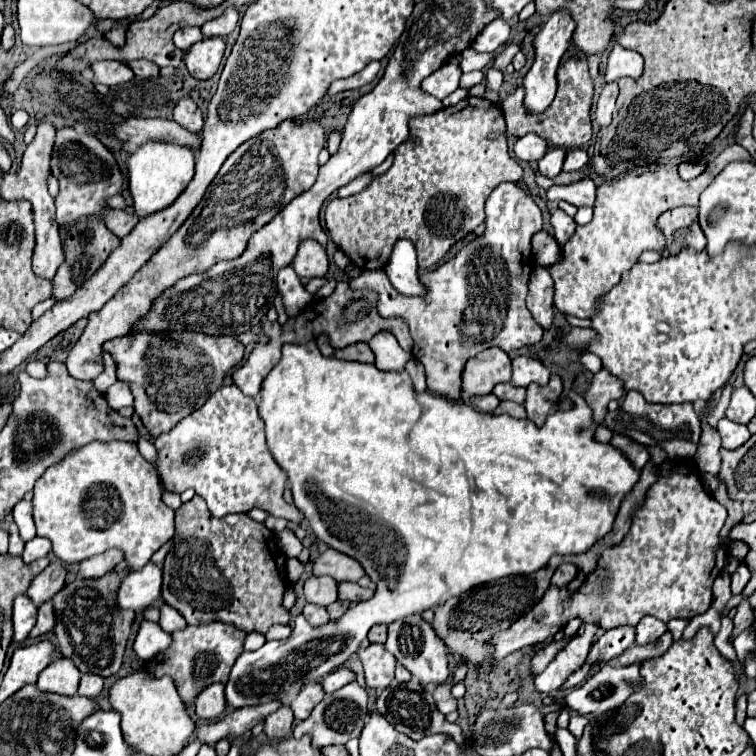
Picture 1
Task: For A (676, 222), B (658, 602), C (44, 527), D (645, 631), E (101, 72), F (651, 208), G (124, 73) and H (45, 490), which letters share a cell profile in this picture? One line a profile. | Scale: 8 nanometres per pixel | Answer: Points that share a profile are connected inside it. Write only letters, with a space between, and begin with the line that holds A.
A
B
C H
D
E G
F

